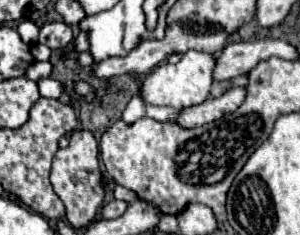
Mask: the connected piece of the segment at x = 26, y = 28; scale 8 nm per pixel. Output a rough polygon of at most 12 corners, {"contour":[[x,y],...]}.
{"contour":[[30,20],[20,22],[22,42],[38,42],[38,26]]}

